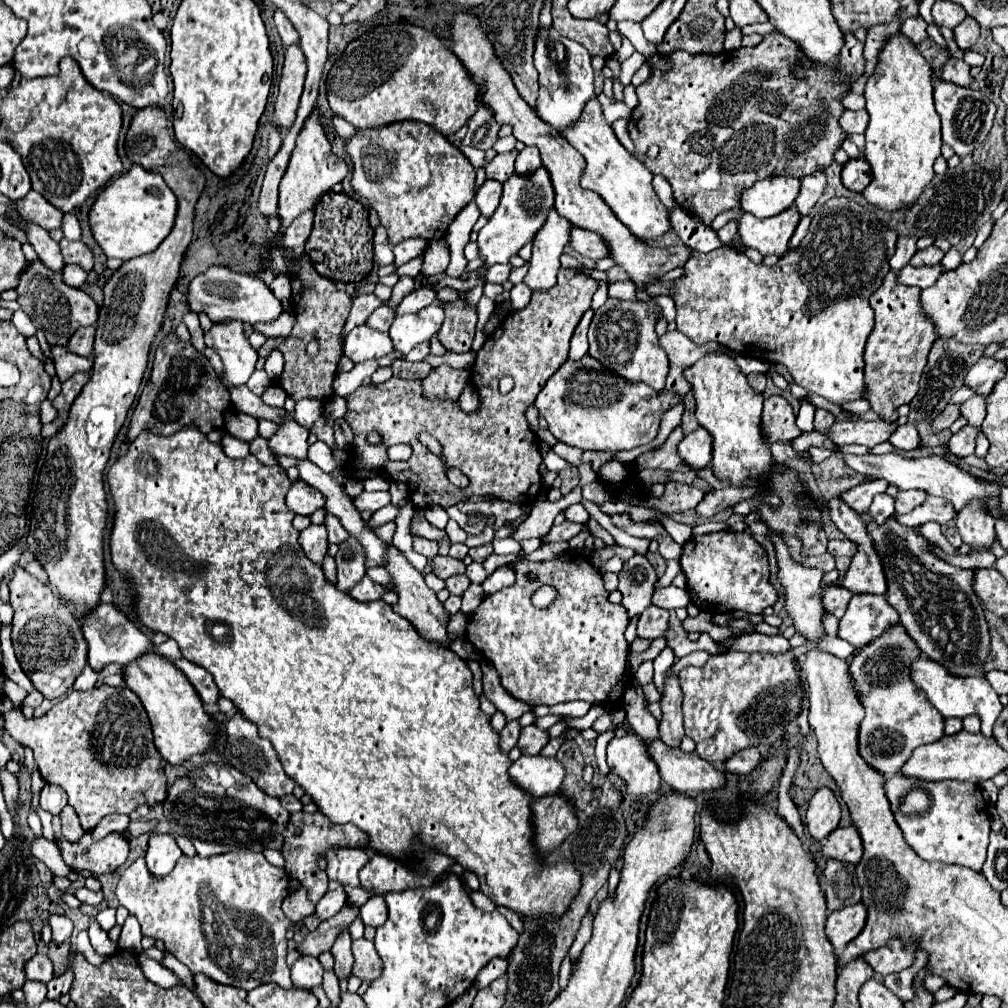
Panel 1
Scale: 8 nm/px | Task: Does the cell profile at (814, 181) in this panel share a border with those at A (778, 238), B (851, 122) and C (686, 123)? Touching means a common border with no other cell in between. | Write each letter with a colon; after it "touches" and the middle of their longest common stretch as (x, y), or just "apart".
A: touches (797, 210)
B: apart
C: touches (813, 173)

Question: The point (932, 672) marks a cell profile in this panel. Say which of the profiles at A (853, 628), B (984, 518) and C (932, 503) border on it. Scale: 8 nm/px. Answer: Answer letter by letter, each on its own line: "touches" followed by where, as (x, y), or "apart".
A: apart
B: apart
C: apart

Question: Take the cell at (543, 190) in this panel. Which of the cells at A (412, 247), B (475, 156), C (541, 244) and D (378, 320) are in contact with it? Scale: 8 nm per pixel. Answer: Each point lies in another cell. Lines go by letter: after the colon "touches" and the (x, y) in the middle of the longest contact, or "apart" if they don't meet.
A: apart
B: apart
C: touches (541, 224)
D: apart

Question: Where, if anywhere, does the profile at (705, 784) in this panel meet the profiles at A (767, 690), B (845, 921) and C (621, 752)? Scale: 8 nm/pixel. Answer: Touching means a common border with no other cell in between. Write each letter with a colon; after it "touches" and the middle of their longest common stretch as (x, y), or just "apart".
A: touches (701, 758)
B: apart
C: touches (653, 763)

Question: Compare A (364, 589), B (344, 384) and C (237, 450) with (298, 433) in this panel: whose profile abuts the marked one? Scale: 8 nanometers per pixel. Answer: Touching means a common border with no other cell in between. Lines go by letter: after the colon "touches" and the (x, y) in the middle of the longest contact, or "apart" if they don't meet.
A: apart
B: apart
C: apart

